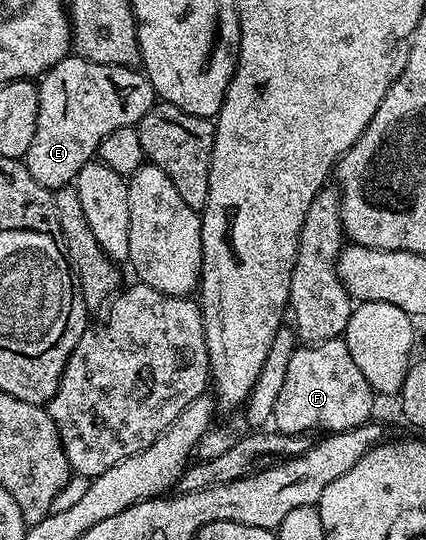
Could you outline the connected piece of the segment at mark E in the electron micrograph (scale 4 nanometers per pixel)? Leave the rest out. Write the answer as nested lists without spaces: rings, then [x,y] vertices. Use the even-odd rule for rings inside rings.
[[[77,53],[66,55],[63,61],[59,61],[52,69],[40,76],[39,82],[37,83],[37,96],[39,97],[39,113],[35,121],[35,137],[31,137],[31,147],[27,149],[23,165],[31,173],[31,177],[33,177],[35,181],[39,181],[39,185],[50,189],[70,186],[70,184],[76,180],[79,169],[83,169],[83,165],[87,165],[94,156],[96,156],[97,147],[103,141],[103,137],[107,137],[107,133],[115,133],[115,129],[123,129],[124,127],[136,127],[140,119],[152,109],[155,102],[155,92],[151,81],[140,70],[132,67],[103,65],[102,63],[91,61],[90,59],[83,59],[80,54]]]

